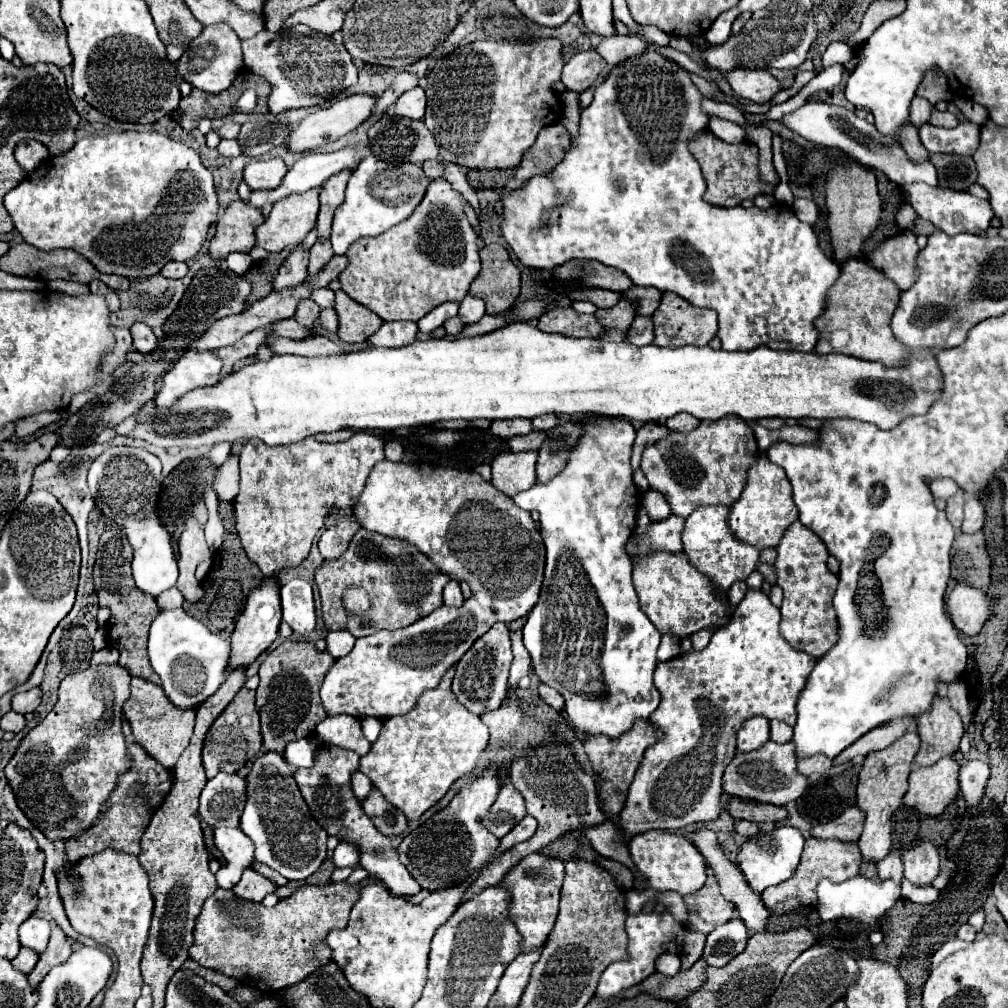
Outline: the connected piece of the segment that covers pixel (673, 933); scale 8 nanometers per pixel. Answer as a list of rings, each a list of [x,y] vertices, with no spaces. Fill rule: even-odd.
[[[640,912],[636,916],[628,916],[626,918],[626,932],[628,932],[628,938],[630,938],[630,942],[628,942],[630,960],[628,962],[614,962],[604,970],[600,984],[598,984],[598,990],[596,990],[596,996],[600,996],[600,998],[610,1000],[620,990],[644,982],[654,972],[654,960],[662,952],[676,952],[676,954],[682,952],[684,936],[686,936],[686,928],[682,924],[678,924],[670,912],[664,912],[664,914],[654,914],[654,912],[644,914],[644,912]]]

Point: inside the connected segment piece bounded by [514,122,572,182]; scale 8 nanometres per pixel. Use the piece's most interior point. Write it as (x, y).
(552, 142)

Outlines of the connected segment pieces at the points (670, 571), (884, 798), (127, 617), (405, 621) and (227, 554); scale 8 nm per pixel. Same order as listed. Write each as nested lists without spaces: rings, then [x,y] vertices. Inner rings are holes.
[[[652,552],[648,556],[634,560],[634,576],[632,576],[640,608],[652,620],[652,624],[664,632],[676,632],[680,638],[688,638],[698,630],[712,628],[718,630],[728,624],[732,616],[732,606],[726,596],[716,596],[716,588],[708,582],[708,576],[696,572],[692,564],[688,564],[688,556],[684,552]]]
[[[906,732],[898,742],[888,746],[886,750],[880,752],[870,752],[864,760],[864,766],[860,770],[858,778],[858,806],[866,814],[864,822],[864,832],[858,840],[858,848],[868,862],[878,862],[882,860],[890,848],[892,848],[892,828],[890,828],[890,818],[892,812],[902,804],[902,798],[908,790],[908,774],[912,770],[914,756],[920,748],[920,738],[916,732]]]
[[[118,526],[108,528],[102,534],[100,546],[98,546],[98,558],[94,564],[94,586],[96,586],[96,594],[100,598],[100,606],[106,606],[112,610],[112,616],[106,624],[106,632],[110,636],[108,638],[110,646],[120,652],[120,664],[126,666],[132,676],[160,684],[160,678],[152,670],[152,666],[148,662],[148,652],[146,652],[148,628],[160,610],[158,610],[154,596],[148,596],[136,588],[132,570],[130,570],[130,562],[132,562],[130,542],[120,534]]]
[[[360,528],[354,534],[348,550],[340,558],[326,560],[324,566],[316,572],[316,584],[322,596],[322,612],[324,612],[326,628],[328,630],[348,630],[356,638],[370,636],[382,628],[386,630],[406,628],[414,624],[416,620],[428,616],[430,612],[442,606],[442,590],[448,580],[450,580],[448,574],[440,572],[428,558],[424,558],[406,540],[390,538],[390,536],[376,534],[364,528]],[[350,584],[364,588],[372,600],[370,610],[360,616],[346,612],[344,604],[340,604],[342,592]],[[402,586],[420,586],[418,596],[404,598],[404,594],[400,592]]]
[[[220,502],[218,506],[218,514],[220,518],[224,520],[224,526],[228,530],[228,534],[224,536],[224,544],[222,548],[216,552],[214,556],[214,564],[210,568],[210,572],[204,576],[204,580],[200,582],[202,588],[204,588],[204,600],[198,602],[198,604],[188,604],[184,602],[184,610],[200,620],[210,632],[214,634],[220,634],[220,636],[230,636],[232,630],[234,630],[234,624],[240,616],[240,612],[244,610],[244,604],[246,604],[246,598],[248,594],[258,588],[264,580],[260,568],[248,560],[244,548],[240,546],[240,540],[238,540],[238,534],[236,534],[236,528],[234,528],[234,506],[232,502]]]

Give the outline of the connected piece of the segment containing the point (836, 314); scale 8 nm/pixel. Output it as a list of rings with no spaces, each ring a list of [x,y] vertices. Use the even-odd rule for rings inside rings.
[[[848,258],[840,266],[840,276],[826,294],[826,308],[814,320],[820,332],[816,354],[848,354],[860,360],[878,360],[886,366],[896,366],[908,358],[908,348],[904,348],[890,330],[890,318],[898,306],[900,290],[882,272],[868,266],[862,258]],[[836,332],[836,346],[832,344]]]

